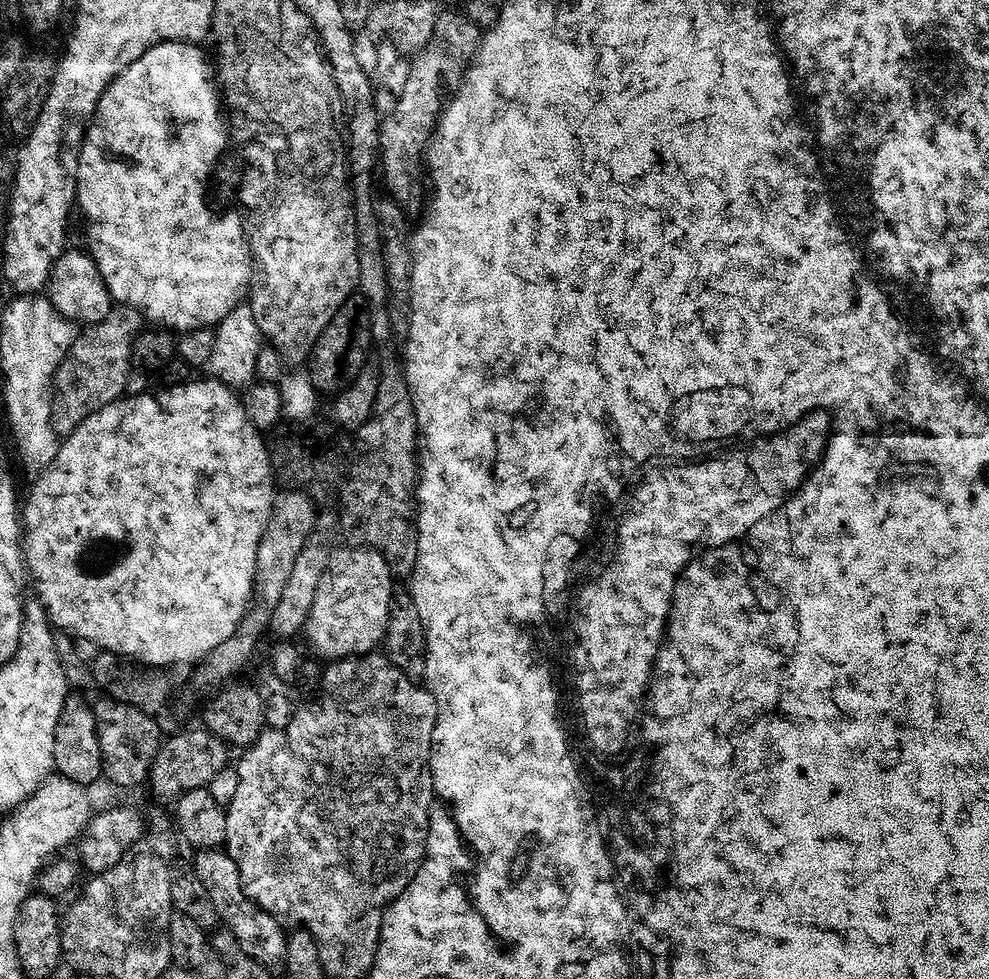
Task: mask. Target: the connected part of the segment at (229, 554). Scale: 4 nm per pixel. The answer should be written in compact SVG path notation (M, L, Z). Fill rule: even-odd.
M203 378L204 380L192 380L189 384L176 384L173 388L164 388L161 392L144 392L141 396L131 396L125 394L119 400L110 402L102 406L90 418L86 418L73 432L63 437L60 441L60 448L56 452L54 462L46 466L44 471L35 477L32 489L28 492L28 501L22 504L22 547L24 549L24 563L26 565L27 575L36 583L35 595L38 597L44 609L48 612L48 619L57 629L69 632L77 641L85 640L88 644L93 644L93 649L103 650L105 652L116 652L119 656L128 656L132 660L140 660L143 664L159 664L169 666L168 664L192 664L204 659L215 650L226 638L230 638L239 628L241 622L250 611L252 599L252 583L256 573L256 555L258 554L258 542L268 525L268 519L272 513L272 497L274 495L274 477L272 474L272 464L268 460L268 445L265 437L256 431L256 428L246 418L246 410L240 405L240 396L233 389L221 384L218 380Z

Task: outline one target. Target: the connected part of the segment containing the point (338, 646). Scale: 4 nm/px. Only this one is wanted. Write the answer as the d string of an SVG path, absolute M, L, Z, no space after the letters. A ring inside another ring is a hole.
M334 547L318 581L314 602L311 603L309 616L303 627L303 638L308 639L309 646L318 655L325 656L325 661L328 662L345 660L347 656L364 656L367 652L379 649L394 595L392 583L394 583L394 577L391 568L380 550L368 547Z

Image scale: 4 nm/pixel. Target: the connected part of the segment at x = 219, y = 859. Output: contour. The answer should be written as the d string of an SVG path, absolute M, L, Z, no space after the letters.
M200 850L195 853L194 873L209 891L210 899L217 908L217 914L223 927L240 940L242 950L246 950L255 957L265 958L272 952L272 944L268 939L272 936L272 924L268 913L256 907L250 897L244 893L240 885L238 866L228 857L224 850Z

